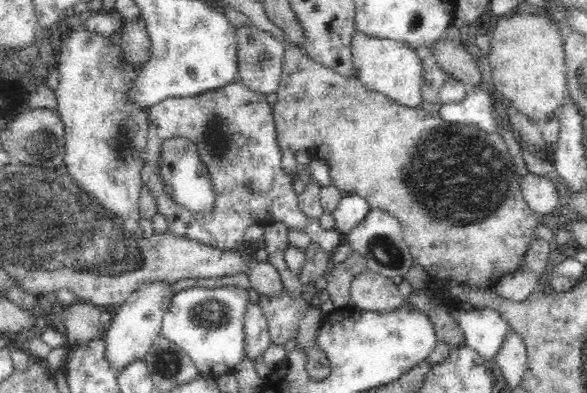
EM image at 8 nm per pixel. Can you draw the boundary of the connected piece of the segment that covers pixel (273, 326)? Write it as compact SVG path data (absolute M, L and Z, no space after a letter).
M284 290L277 297L266 297L258 293L259 307L266 317L270 343L280 344L297 335L302 319L310 309L309 298L306 296L294 297L290 292Z

